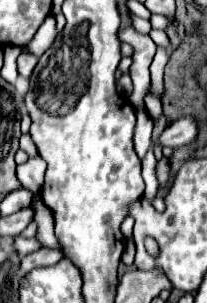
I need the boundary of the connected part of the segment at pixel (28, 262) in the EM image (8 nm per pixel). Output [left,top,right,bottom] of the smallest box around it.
[21,248,63,274]

